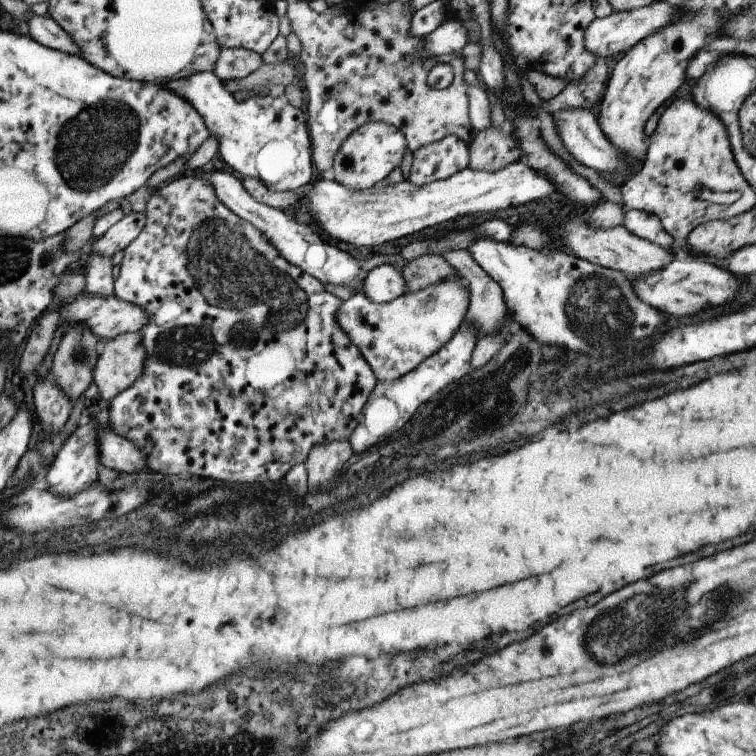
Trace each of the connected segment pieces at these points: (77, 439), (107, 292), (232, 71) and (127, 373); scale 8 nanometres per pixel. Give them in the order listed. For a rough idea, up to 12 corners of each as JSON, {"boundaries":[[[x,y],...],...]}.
{"boundaries":[[[107,409],[63,443],[43,474],[46,490],[70,497],[96,483],[97,428]],[[90,254],[85,293],[115,294],[111,258]],[[223,48],[212,72],[223,82],[263,65],[247,48]],[[140,334],[106,340],[93,370],[112,400],[142,374]]]}

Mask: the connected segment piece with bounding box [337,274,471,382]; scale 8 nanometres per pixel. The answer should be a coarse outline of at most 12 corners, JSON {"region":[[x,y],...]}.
{"region":[[457,274],[387,303],[358,292],[337,321],[377,380],[452,340],[470,297]]}

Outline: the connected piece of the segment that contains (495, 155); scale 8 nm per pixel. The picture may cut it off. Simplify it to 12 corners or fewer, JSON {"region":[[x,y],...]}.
{"region":[[510,127],[480,131],[469,167],[495,173],[520,158]]}

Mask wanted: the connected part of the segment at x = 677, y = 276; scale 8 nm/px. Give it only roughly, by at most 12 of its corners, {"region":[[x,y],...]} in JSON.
{"region":[[696,257],[631,279],[678,318],[732,302],[738,276]]}

